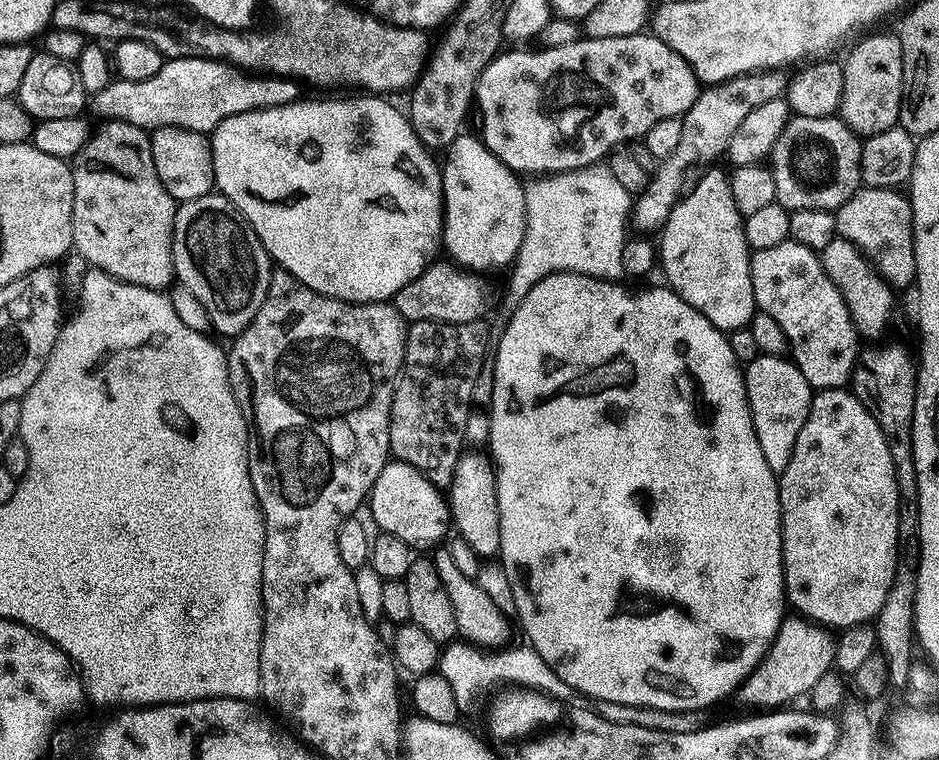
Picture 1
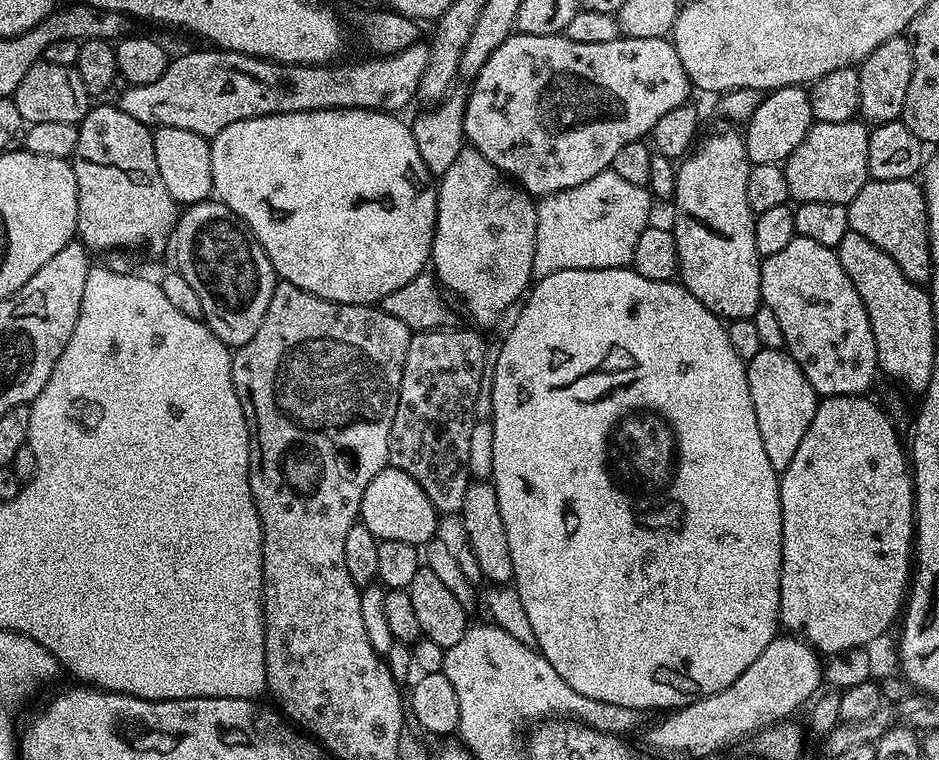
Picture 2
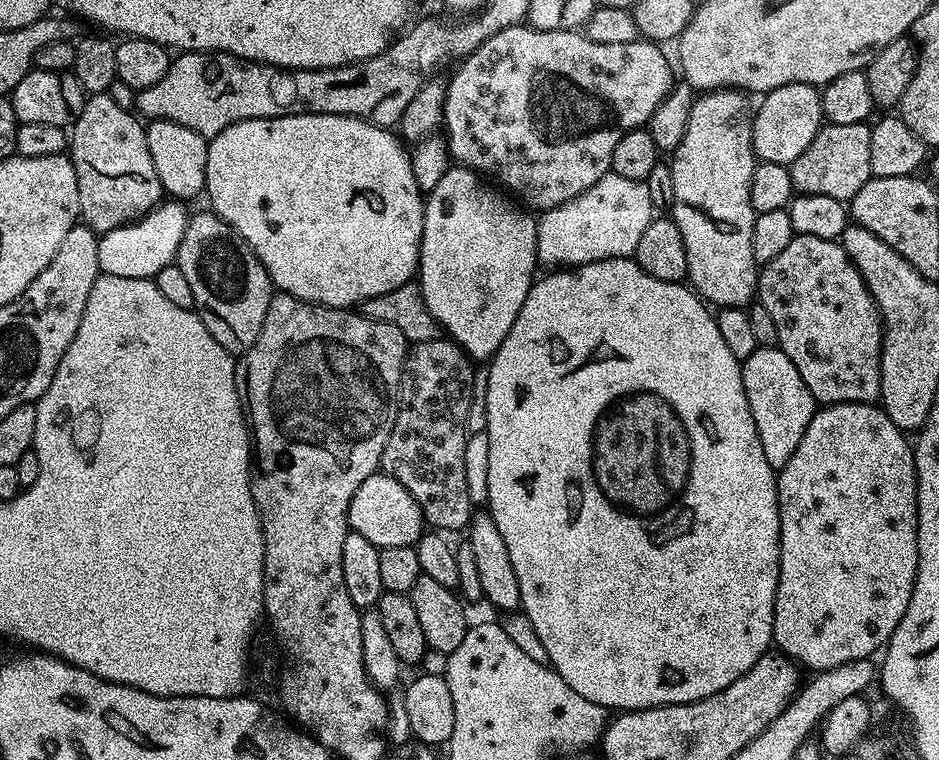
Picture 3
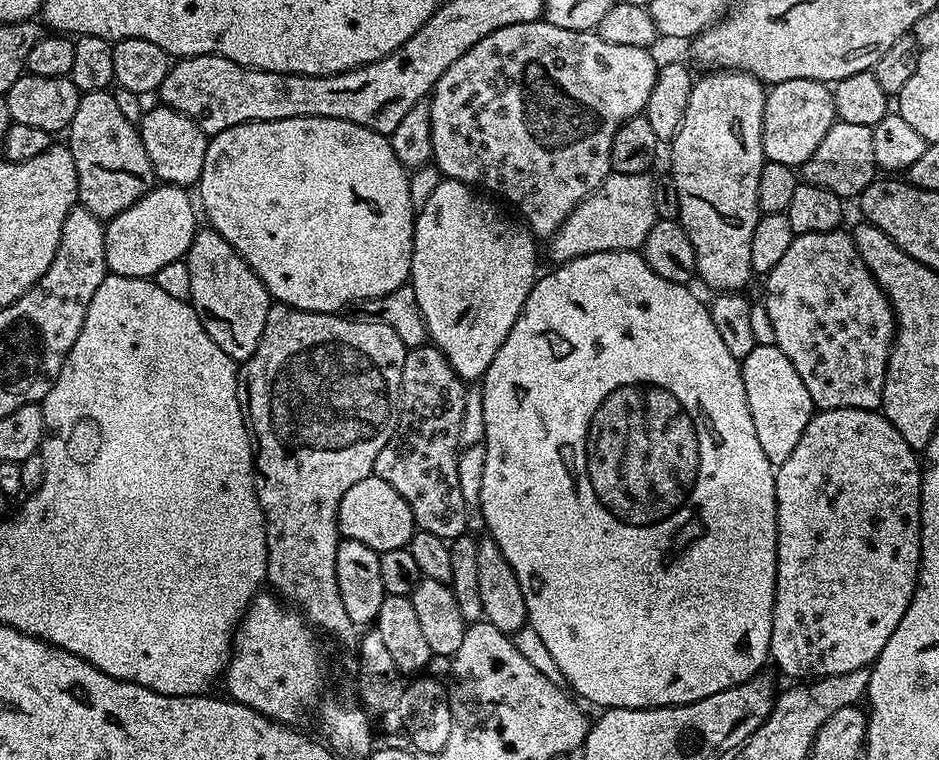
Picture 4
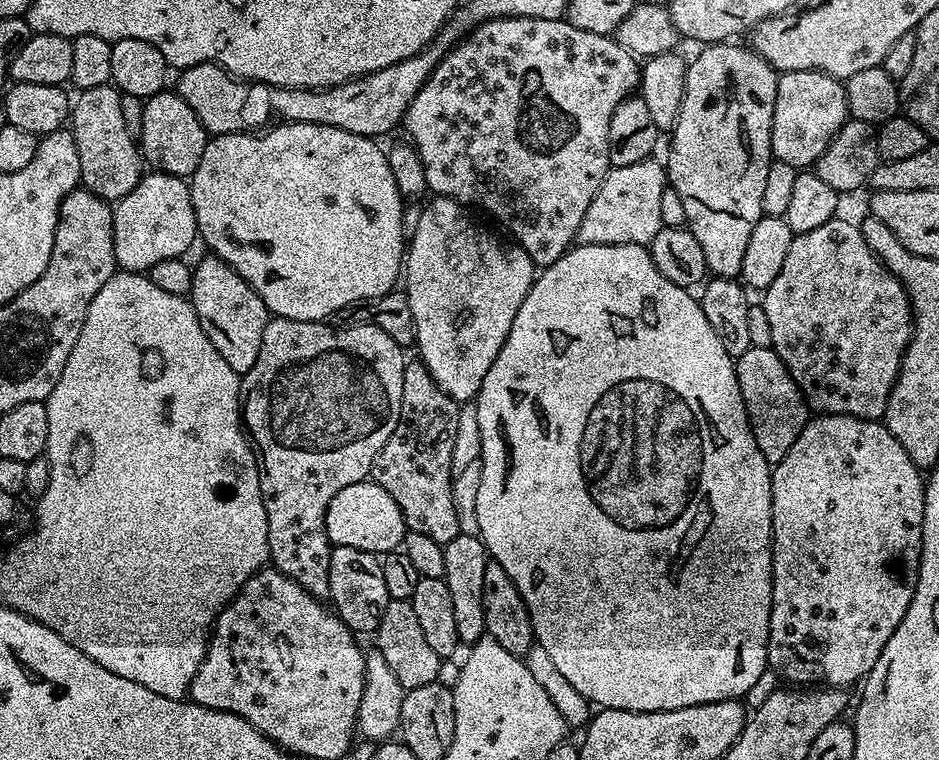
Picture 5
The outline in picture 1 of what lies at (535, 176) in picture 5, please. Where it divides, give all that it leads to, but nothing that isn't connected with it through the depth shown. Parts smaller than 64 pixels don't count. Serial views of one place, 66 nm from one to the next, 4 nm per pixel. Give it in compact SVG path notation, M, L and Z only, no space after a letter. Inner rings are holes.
M654 34L595 36L562 46L537 47L537 52L501 51L482 70L476 84L475 107L480 107L480 129L485 146L513 172L557 174L599 165L627 140L639 141L662 118L683 117L700 97L702 85L694 70L666 42ZM560 132L576 132L572 148L560 148Z

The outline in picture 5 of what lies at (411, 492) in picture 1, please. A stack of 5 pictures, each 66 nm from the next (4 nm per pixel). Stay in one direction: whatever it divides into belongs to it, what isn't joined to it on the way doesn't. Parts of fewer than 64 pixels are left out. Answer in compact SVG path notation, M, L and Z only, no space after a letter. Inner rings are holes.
M371 478L354 482L354 486L346 486L330 498L324 523L329 545L354 546L354 550L377 554L395 552L403 545L405 531L398 502L394 502L394 498L390 498L390 494L386 494L386 490L382 490L382 486L375 484Z

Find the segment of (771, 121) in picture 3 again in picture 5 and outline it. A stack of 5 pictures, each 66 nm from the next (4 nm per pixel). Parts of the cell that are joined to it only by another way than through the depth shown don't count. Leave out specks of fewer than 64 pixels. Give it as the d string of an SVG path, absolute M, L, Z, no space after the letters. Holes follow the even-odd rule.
M814 70L785 72L776 82L772 154L775 159L797 170L815 165L817 158L830 146L834 134L849 119L844 85L835 76Z

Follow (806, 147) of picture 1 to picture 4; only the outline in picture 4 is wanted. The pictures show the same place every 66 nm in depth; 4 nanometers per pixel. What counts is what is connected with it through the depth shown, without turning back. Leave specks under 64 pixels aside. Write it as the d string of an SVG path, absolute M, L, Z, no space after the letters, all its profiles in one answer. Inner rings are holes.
M837 122L826 130L818 150L802 165L802 180L805 184L822 186L841 198L859 197L861 192L877 179L878 169L874 162L874 138L870 126L857 126L854 122Z

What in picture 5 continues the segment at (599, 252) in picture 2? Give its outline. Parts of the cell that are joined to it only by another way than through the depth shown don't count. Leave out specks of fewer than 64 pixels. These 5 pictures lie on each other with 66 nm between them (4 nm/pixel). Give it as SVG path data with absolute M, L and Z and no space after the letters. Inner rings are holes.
M649 158L642 162L634 162L634 166L618 166L617 168L609 167L606 178L602 182L602 186L598 190L598 194L594 194L594 198L590 202L590 206L586 210L586 218L582 218L582 226L576 234L576 240L581 244L643 244L648 245L654 238L654 234L658 234L658 230L664 227L661 213L661 199L666 187L666 168L663 163L660 164L656 158Z

